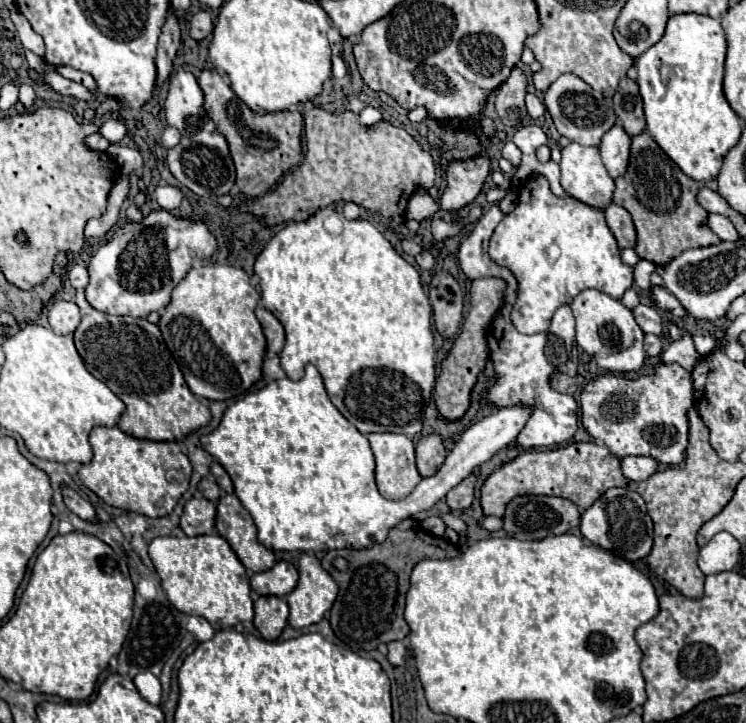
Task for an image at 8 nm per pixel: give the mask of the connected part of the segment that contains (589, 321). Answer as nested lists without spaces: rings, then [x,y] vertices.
[[[586,289],[574,297],[570,303],[574,317],[576,317],[576,343],[596,359],[596,363],[610,371],[636,371],[644,363],[644,349],[642,339],[644,333],[638,327],[632,311],[624,307],[618,299],[598,291]]]

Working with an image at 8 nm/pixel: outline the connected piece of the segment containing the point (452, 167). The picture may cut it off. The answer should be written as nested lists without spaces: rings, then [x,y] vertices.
[[[476,155],[452,161],[446,169],[446,189],[440,197],[440,209],[456,211],[474,201],[488,175],[490,175],[488,157]]]

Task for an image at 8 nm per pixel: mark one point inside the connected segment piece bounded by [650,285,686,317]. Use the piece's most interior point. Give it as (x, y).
(662, 299)

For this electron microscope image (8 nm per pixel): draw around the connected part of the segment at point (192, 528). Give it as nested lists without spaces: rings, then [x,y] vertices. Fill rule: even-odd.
[[[192,497],[184,505],[180,527],[188,537],[210,535],[214,531],[214,521],[216,521],[216,505],[204,497]]]

